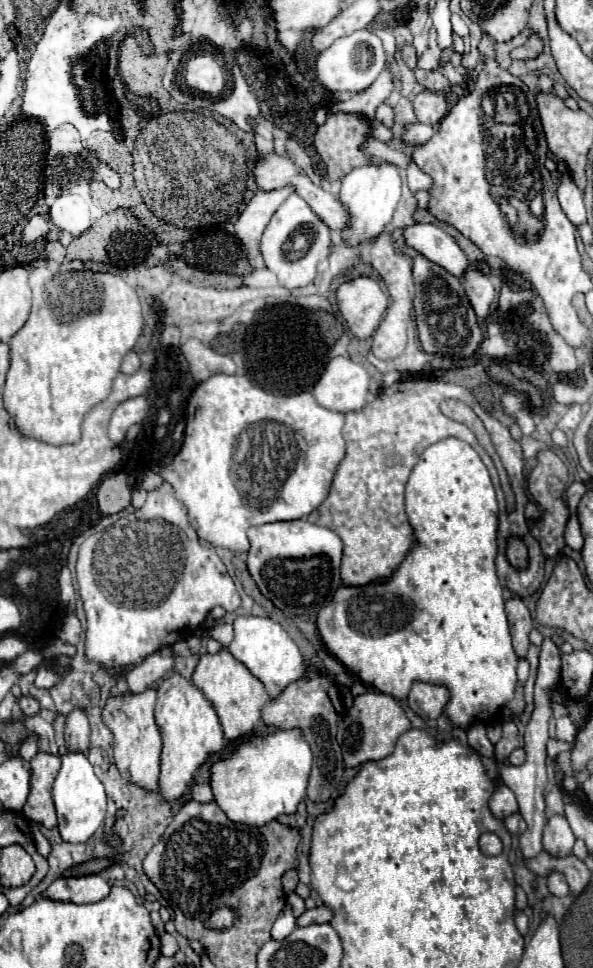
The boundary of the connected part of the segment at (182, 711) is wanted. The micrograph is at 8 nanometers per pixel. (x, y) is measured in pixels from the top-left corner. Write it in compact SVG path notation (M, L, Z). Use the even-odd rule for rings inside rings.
M172 673L158 685L156 701L156 725L162 733L162 771L160 771L160 795L168 801L182 797L192 783L196 769L212 755L224 749L224 731L214 705L204 693L180 673Z

